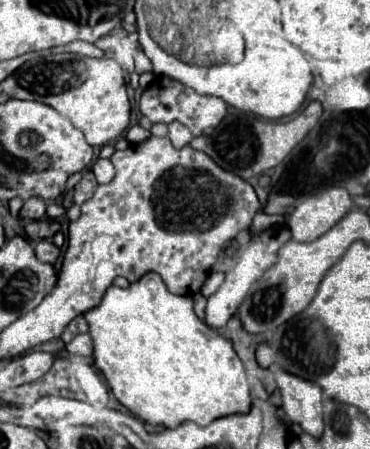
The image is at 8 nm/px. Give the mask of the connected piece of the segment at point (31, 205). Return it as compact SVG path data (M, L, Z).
M28 198L20 210L20 218L42 220L46 216L46 202L42 198Z

